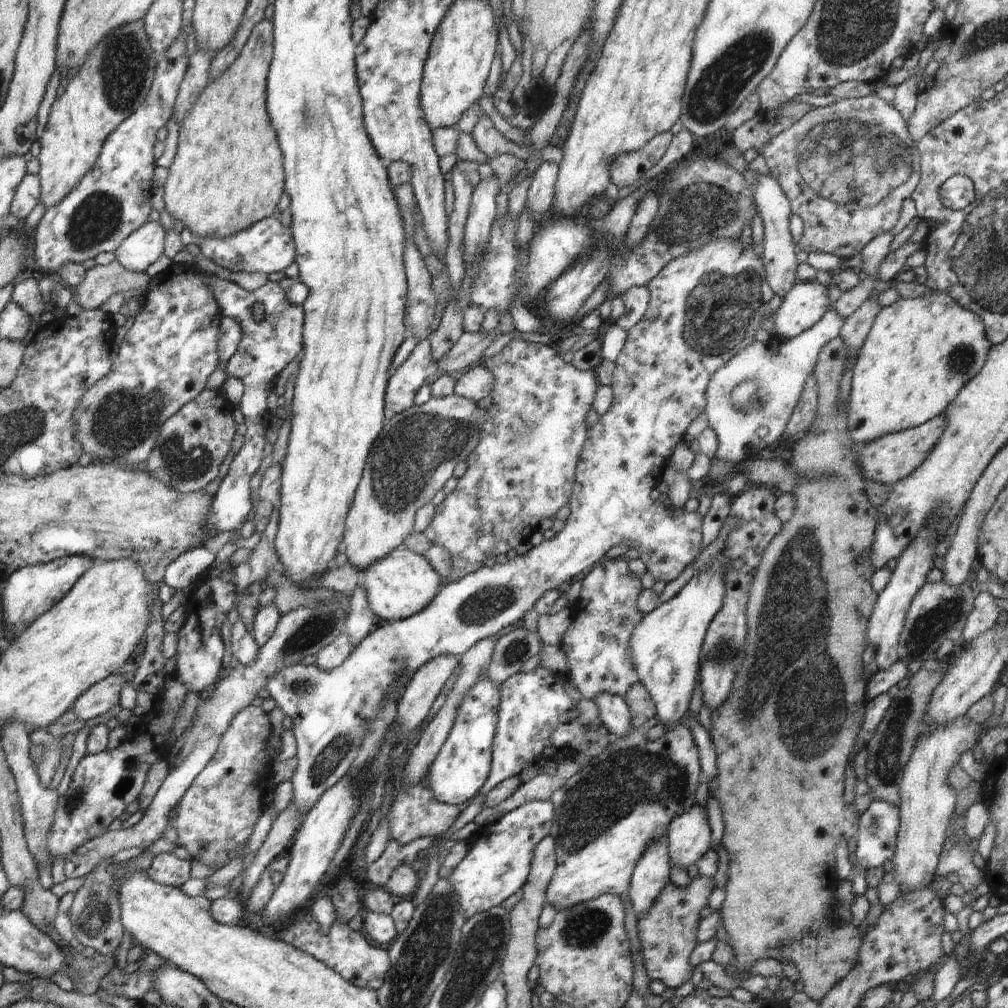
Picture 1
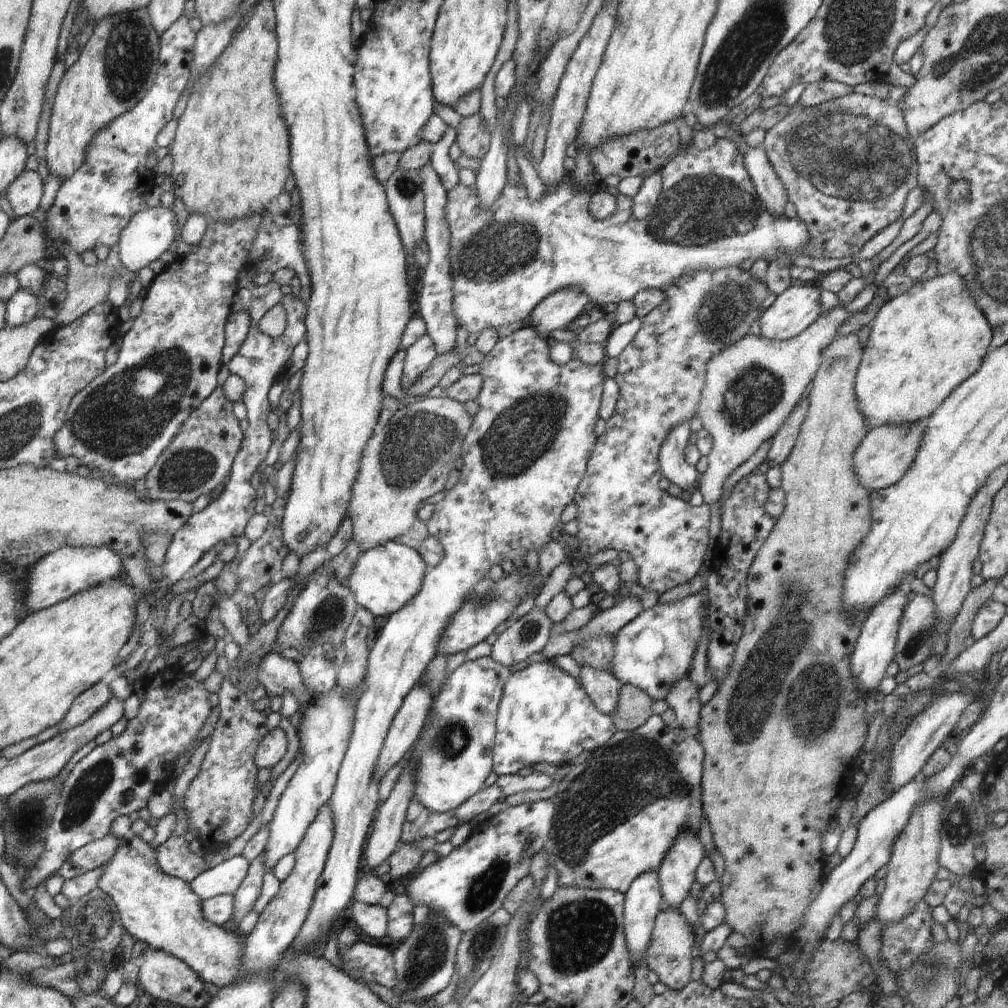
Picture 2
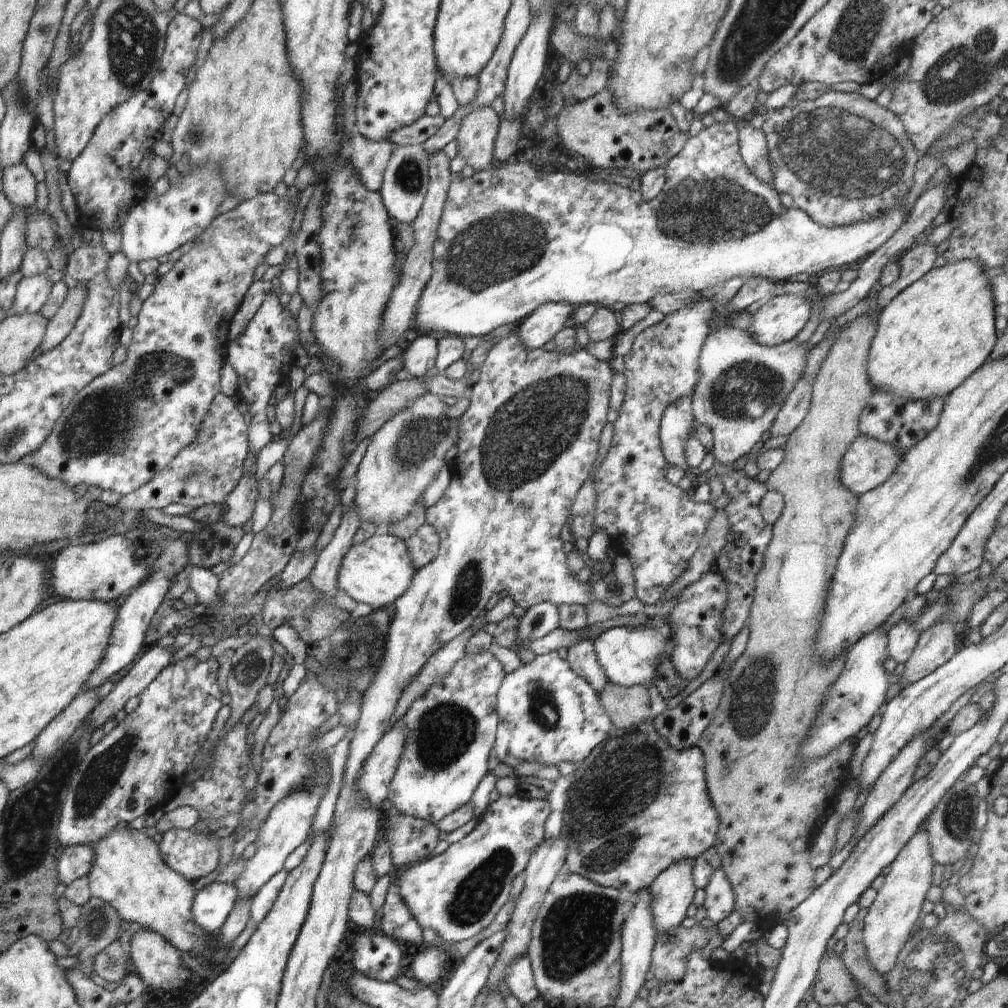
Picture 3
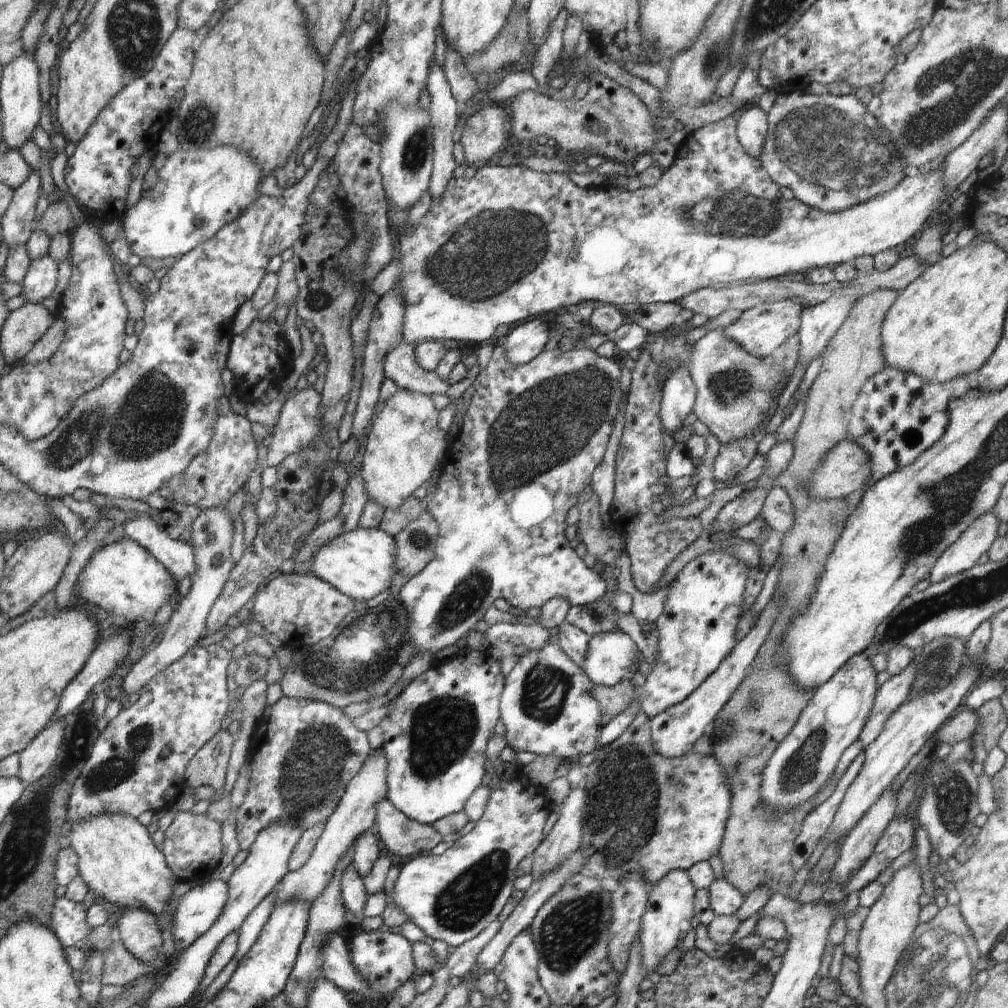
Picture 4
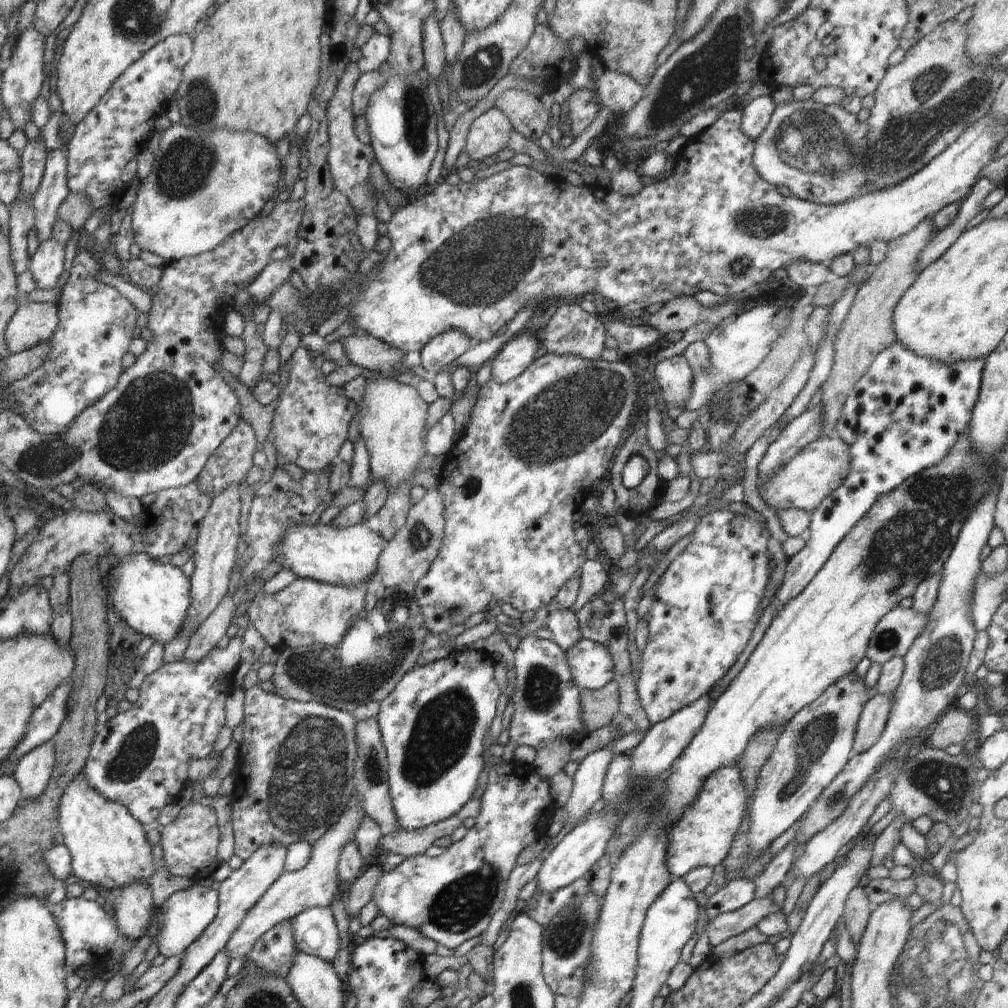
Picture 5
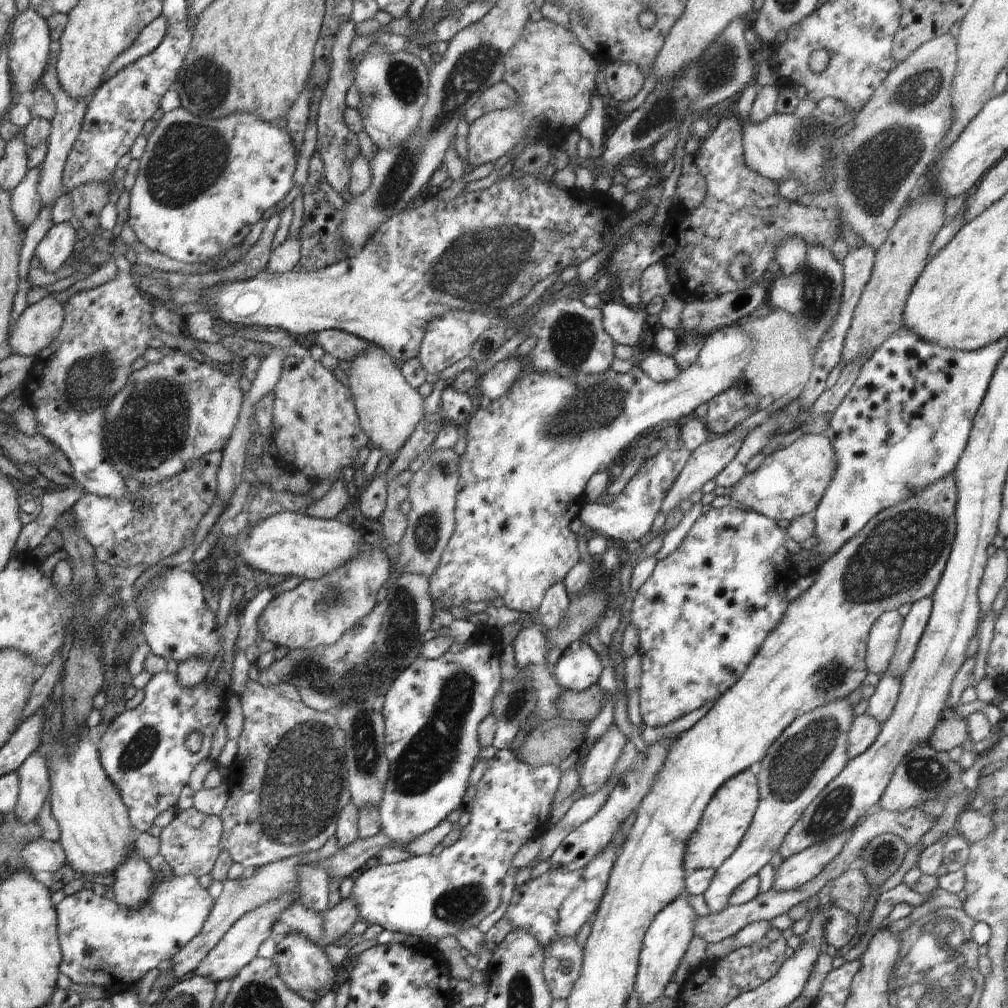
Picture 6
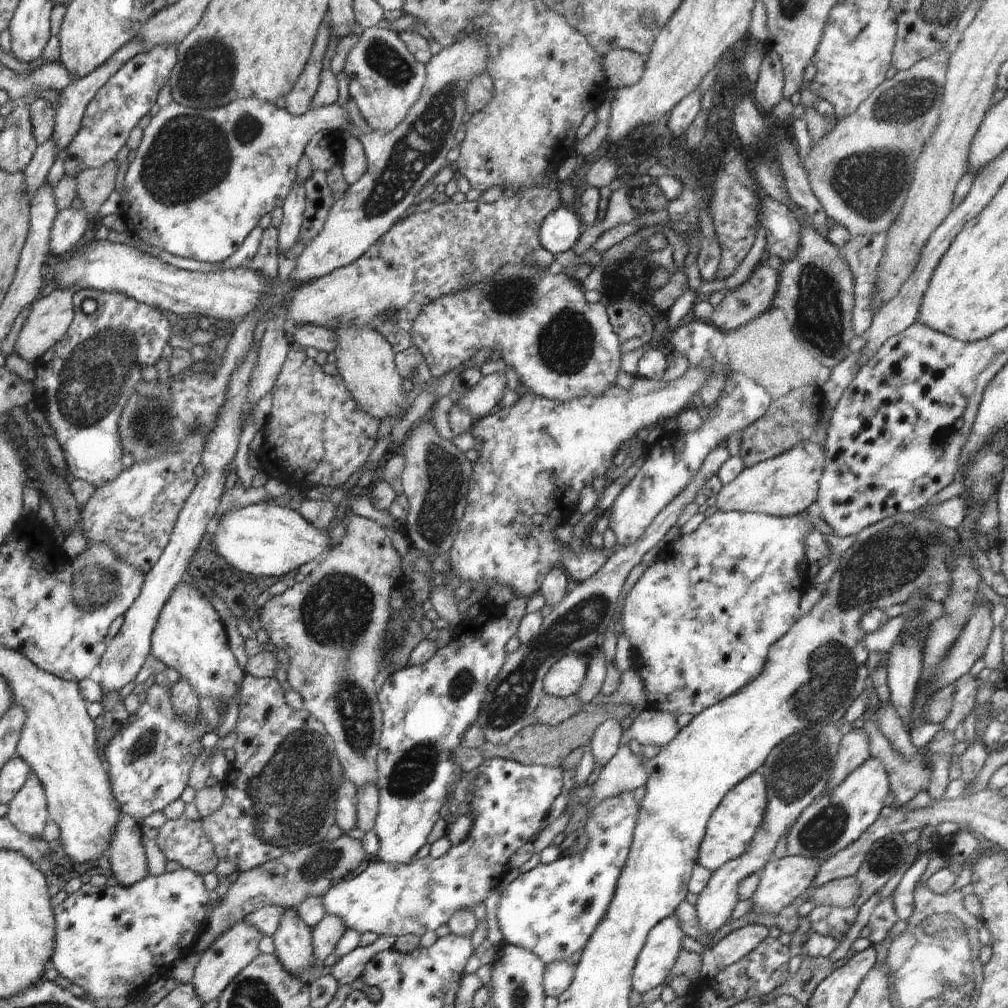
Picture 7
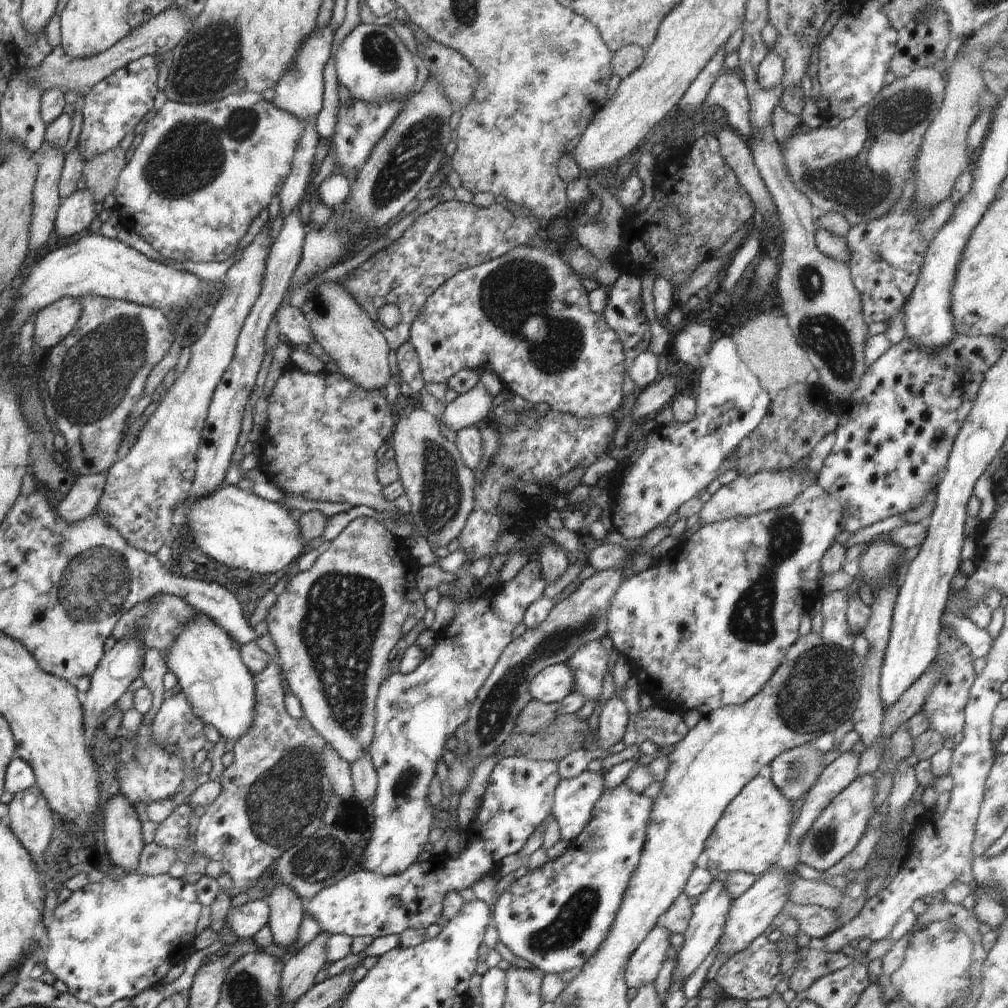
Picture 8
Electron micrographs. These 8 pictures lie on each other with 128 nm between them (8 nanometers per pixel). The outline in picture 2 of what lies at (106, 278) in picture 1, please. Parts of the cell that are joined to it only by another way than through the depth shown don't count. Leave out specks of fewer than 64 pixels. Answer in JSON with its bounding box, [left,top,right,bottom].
[53,244,125,326]

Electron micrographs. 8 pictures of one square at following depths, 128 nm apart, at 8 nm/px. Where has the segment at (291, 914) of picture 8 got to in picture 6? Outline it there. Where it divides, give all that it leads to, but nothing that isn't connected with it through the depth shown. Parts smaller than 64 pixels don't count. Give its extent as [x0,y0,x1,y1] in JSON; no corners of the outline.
[272,933,339,1004]

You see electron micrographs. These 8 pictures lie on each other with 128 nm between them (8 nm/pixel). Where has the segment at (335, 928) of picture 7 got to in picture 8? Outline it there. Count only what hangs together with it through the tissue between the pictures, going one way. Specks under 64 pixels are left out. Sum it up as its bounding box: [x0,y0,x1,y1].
[280,932,332,1004]

